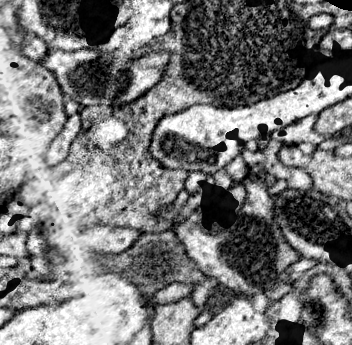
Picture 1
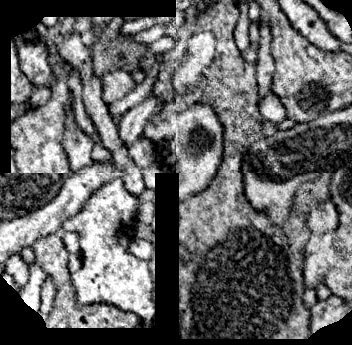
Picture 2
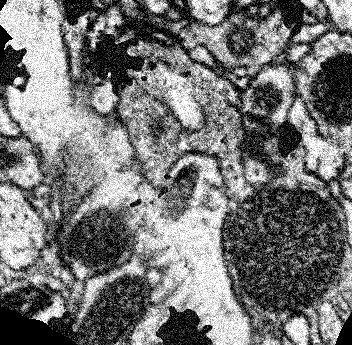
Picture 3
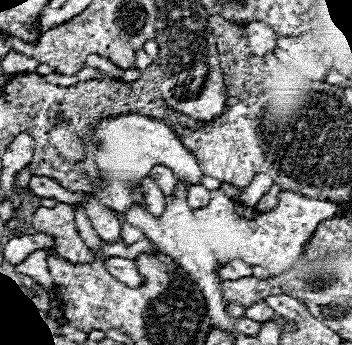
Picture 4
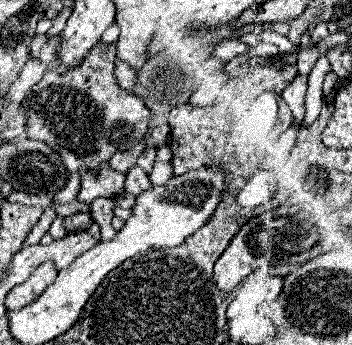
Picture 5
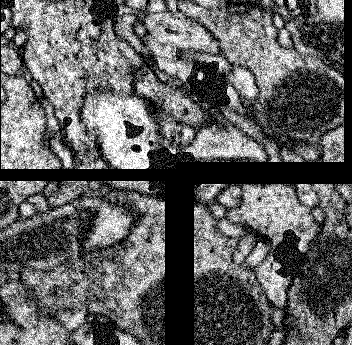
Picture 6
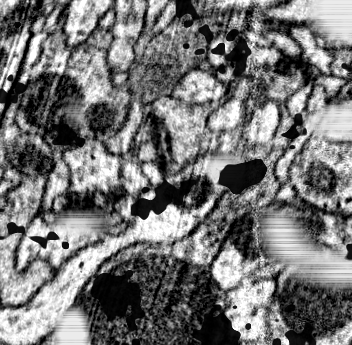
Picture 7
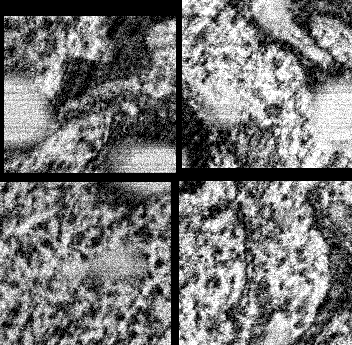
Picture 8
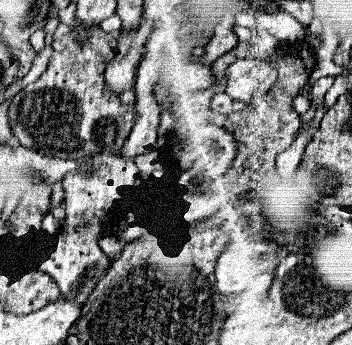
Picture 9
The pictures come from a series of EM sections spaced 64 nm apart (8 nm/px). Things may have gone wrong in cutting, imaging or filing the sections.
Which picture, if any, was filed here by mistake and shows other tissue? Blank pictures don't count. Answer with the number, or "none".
8

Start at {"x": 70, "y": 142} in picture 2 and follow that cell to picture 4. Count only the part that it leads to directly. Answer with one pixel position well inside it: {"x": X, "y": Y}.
{"x": 126, "y": 270}

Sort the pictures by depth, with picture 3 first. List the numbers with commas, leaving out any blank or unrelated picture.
3, 1, 5, 7, 9, 2, 4, 6

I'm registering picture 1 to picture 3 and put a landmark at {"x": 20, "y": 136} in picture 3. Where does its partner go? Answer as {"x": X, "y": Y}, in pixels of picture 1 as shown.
{"x": 148, "y": 331}

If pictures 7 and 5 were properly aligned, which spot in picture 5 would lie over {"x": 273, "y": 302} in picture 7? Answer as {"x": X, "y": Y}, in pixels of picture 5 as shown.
{"x": 278, "y": 305}

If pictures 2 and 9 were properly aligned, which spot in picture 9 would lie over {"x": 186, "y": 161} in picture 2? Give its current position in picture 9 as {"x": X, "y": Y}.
{"x": 197, "y": 178}

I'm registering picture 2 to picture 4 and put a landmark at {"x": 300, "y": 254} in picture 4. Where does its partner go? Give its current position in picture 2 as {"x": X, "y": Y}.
{"x": 101, "y": 294}

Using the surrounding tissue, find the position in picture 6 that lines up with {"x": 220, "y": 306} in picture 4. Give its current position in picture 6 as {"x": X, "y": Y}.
{"x": 310, "y": 150}

